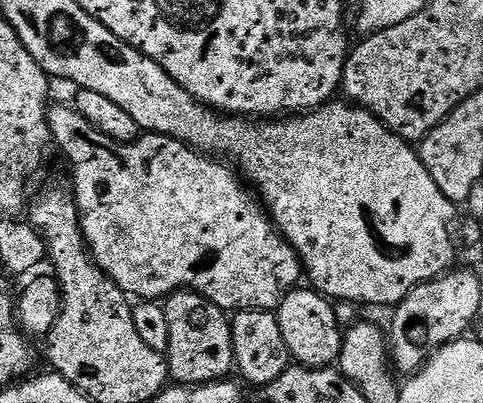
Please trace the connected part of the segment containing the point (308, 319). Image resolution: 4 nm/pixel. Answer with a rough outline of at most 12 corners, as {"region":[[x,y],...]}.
{"region":[[298,286],[275,311],[300,367],[340,361],[343,325],[320,292]]}

